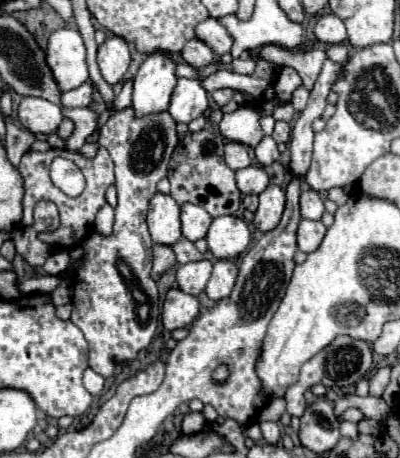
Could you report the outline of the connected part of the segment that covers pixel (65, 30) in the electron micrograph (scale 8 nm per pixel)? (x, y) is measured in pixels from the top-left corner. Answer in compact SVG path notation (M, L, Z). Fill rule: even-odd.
M62 27L50 35L46 63L60 91L76 89L88 81L86 47L76 27Z

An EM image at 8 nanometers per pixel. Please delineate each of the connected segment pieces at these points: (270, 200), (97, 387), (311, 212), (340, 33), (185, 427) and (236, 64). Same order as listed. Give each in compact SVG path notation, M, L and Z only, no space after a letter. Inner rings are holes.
M268 185L266 191L260 193L260 205L258 205L254 219L252 219L254 227L262 233L272 231L280 223L284 203L286 203L284 191L278 185Z
M90 367L84 371L84 387L92 393L92 395L98 395L104 387L104 377L98 375L96 371L92 371Z
M304 191L300 195L300 213L304 219L320 219L324 213L324 203L318 191Z
M328 13L316 21L314 35L320 43L326 43L326 45L344 43L346 41L346 27L344 27L342 19L338 19L334 13Z
M188 413L182 421L182 431L184 431L184 435L192 435L192 433L202 431L204 425L206 425L206 419L202 413Z
M234 59L232 61L232 71L240 73L240 75L252 75L254 67L256 67L254 59L246 59L246 61L244 59Z

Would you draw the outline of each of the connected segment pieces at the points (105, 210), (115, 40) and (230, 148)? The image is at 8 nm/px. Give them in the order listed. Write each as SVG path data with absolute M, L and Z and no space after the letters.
M106 203L100 207L98 215L96 215L96 221L94 221L94 229L100 231L102 235L110 235L112 231L112 225L114 225L114 209Z
M108 37L104 45L98 47L98 65L104 81L116 85L122 81L130 65L130 49L122 37Z
M226 143L226 151L224 151L224 161L230 169L238 171L250 165L250 157L248 157L248 149L242 143Z

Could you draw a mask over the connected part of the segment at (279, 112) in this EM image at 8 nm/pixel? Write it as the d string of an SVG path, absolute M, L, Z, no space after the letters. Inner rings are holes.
M288 103L288 105L282 105L282 107L276 107L276 111L274 111L274 119L276 121L286 121L286 123L290 123L292 119L294 119L294 109L292 109L292 105Z

